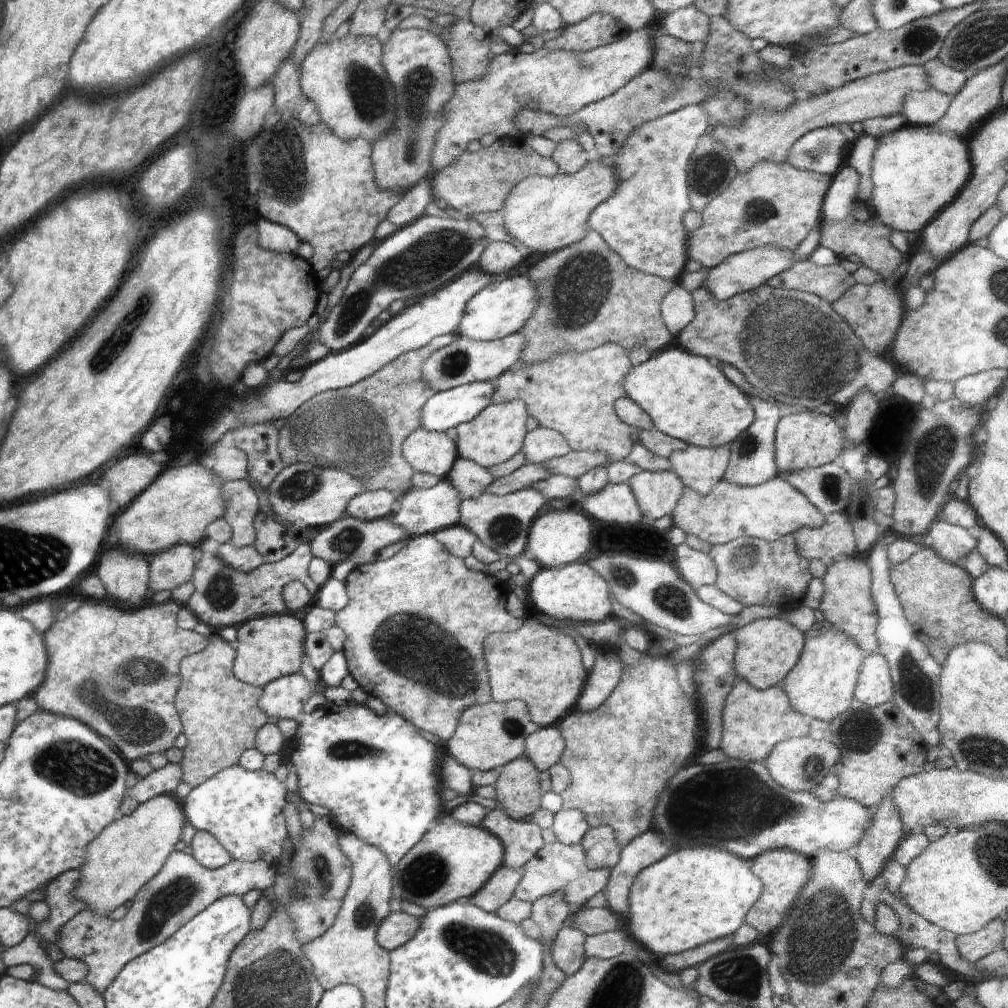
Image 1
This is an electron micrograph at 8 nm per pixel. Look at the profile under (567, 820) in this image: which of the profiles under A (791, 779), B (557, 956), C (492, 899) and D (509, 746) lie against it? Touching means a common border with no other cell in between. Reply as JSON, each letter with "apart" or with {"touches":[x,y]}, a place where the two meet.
{"A":"apart","B":"apart","C":"apart","D":"apart"}

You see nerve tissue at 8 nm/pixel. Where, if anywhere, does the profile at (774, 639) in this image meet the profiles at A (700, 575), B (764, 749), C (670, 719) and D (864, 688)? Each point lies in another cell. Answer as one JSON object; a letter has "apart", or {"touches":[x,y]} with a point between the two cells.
{"A":"apart","B":{"touches":[755,686]},"C":"apart","D":"apart"}

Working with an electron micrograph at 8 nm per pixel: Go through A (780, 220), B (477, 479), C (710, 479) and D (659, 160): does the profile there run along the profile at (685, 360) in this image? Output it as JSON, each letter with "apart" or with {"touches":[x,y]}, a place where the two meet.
{"A":"apart","B":"apart","C":{"touches":[708,447]},"D":"apart"}

